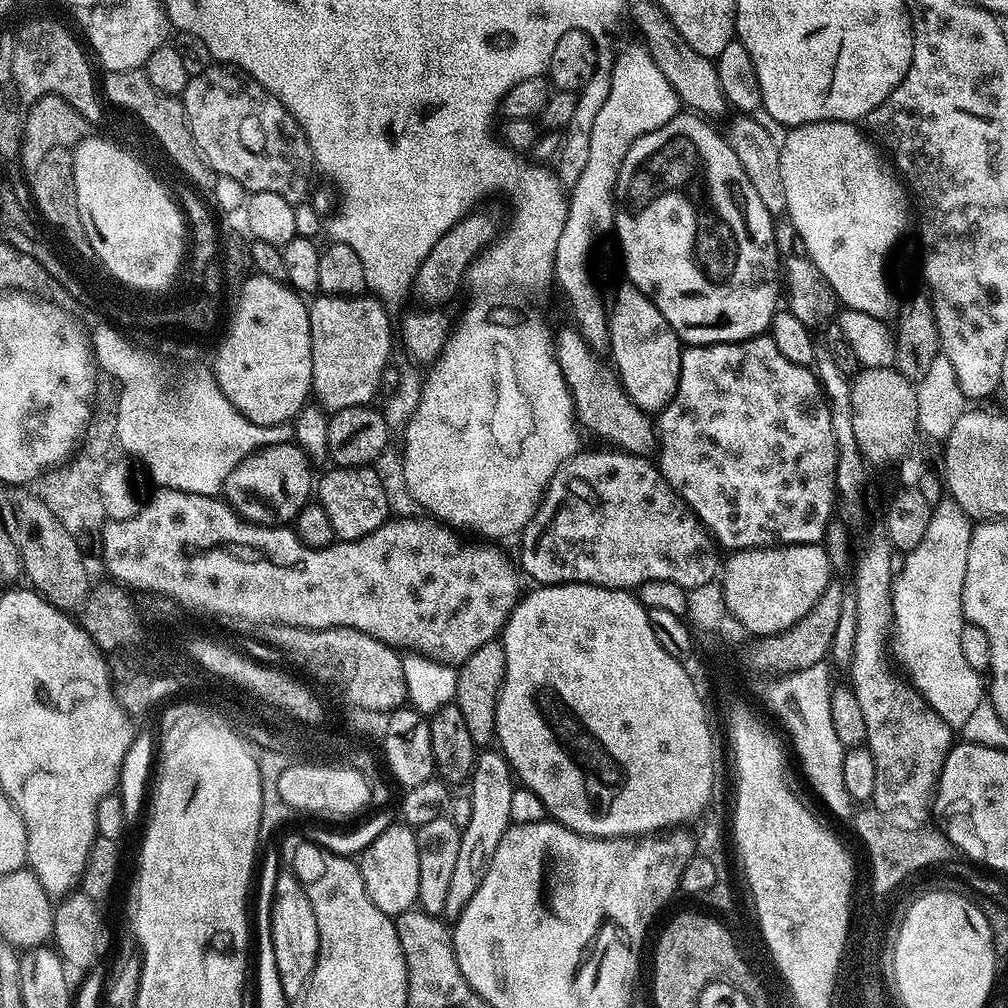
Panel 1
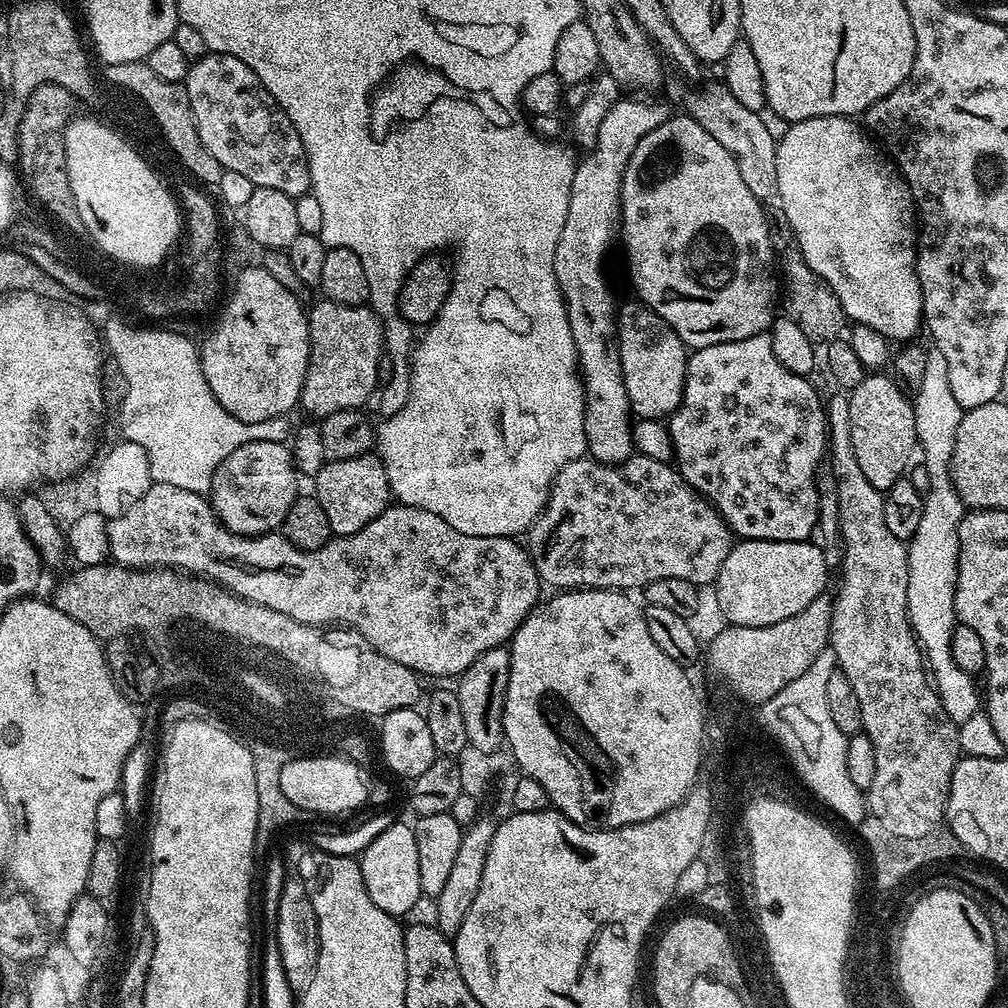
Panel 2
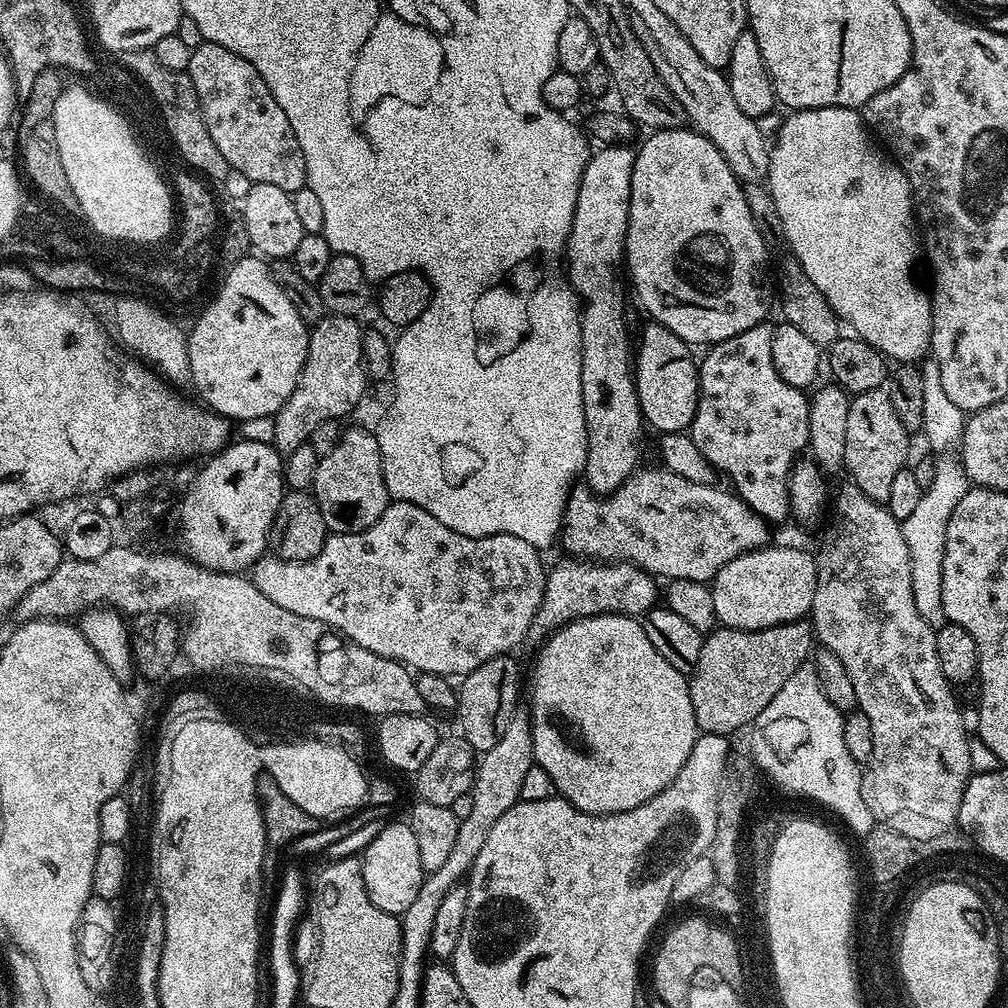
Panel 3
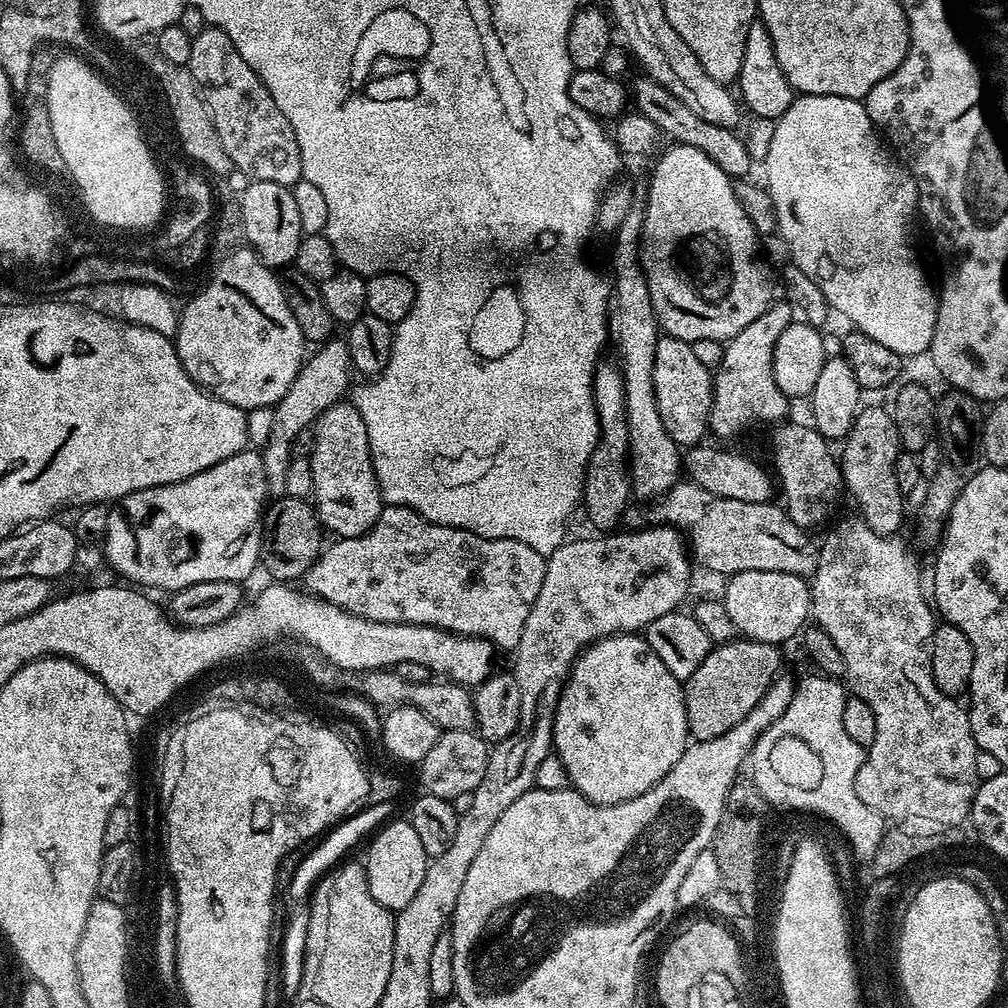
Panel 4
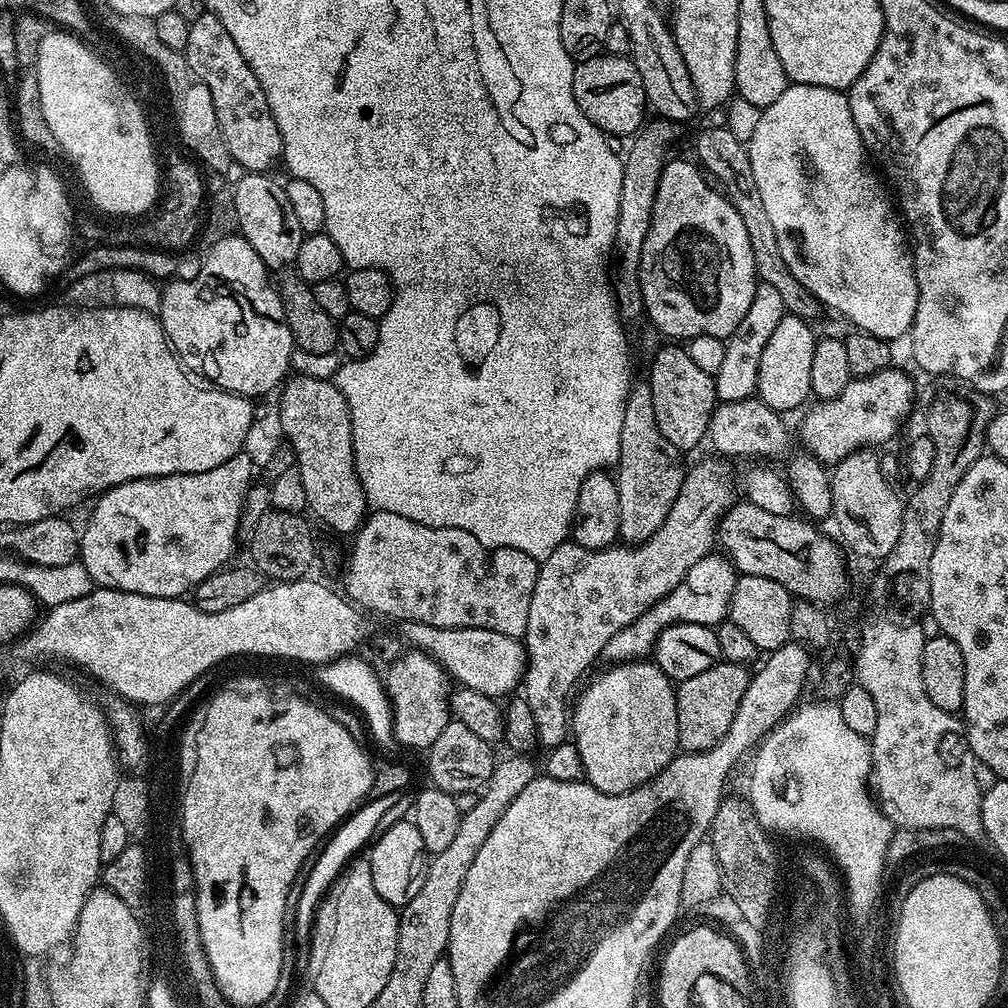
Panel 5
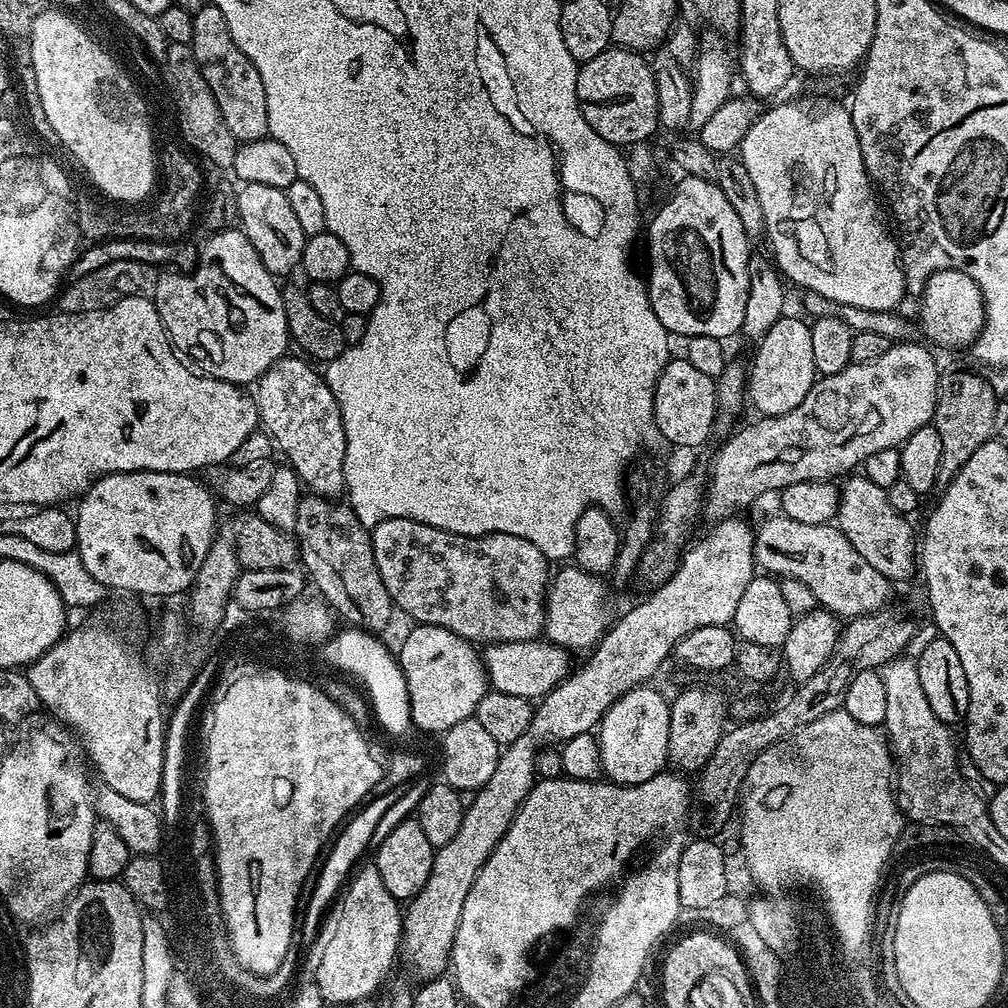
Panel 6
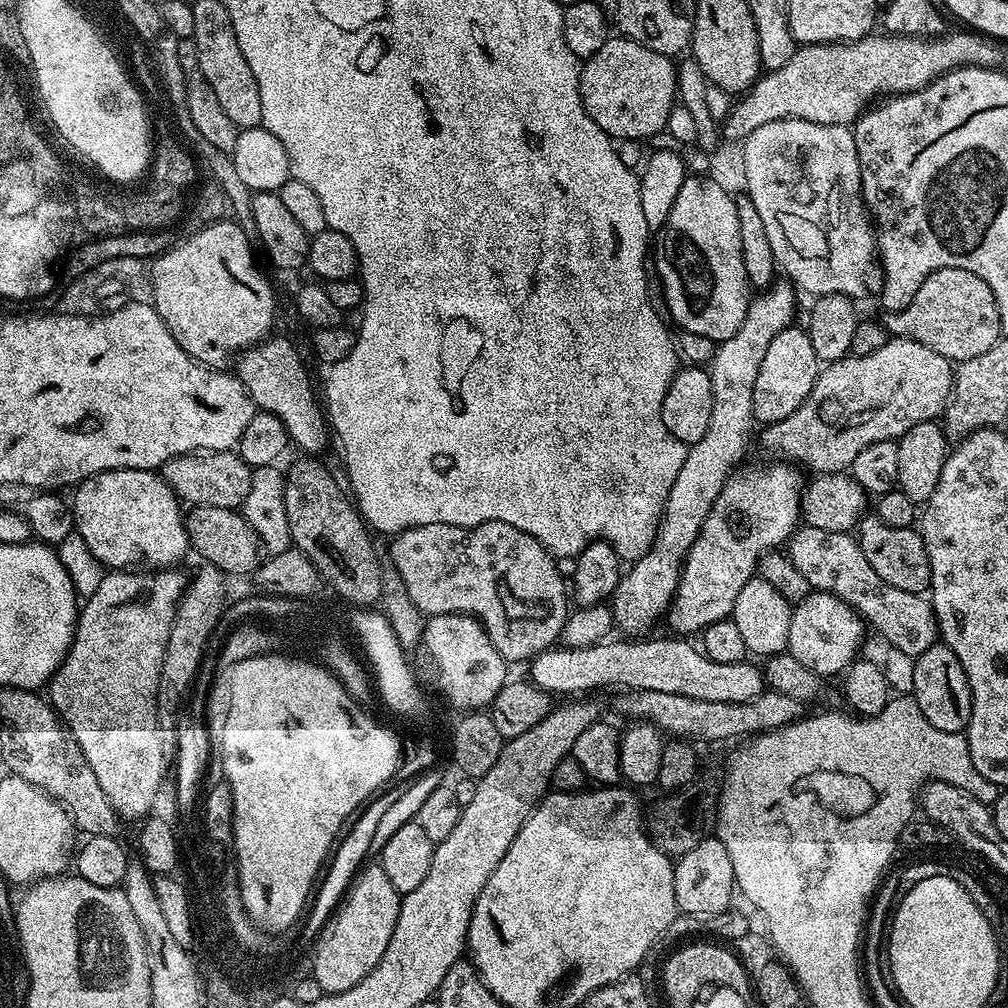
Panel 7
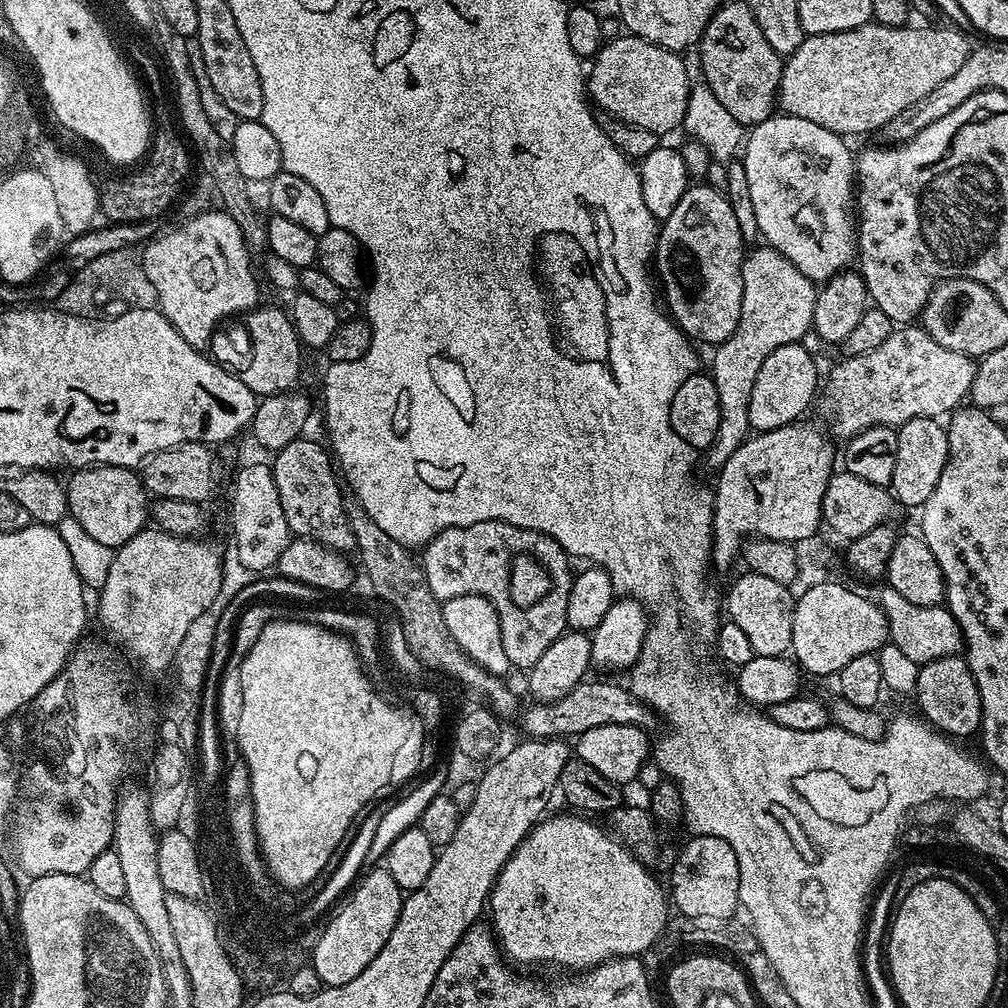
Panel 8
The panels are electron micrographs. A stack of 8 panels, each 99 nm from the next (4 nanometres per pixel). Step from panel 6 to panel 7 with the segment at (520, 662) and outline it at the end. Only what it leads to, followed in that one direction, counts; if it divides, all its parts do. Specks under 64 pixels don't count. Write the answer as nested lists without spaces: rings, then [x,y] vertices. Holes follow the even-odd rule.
[[[669,636],[670,638],[662,639],[658,638],[656,640],[644,640],[648,638],[642,638],[639,640],[627,640],[630,642],[626,642],[624,640],[618,640],[616,642],[612,642],[607,644],[608,642],[601,642],[598,644],[591,644],[590,646],[586,646],[585,648],[565,648],[563,646],[553,646],[546,649],[545,652],[539,652],[536,656],[532,657],[530,661],[530,667],[532,667],[532,676],[530,675],[531,683],[536,684],[542,690],[546,690],[547,692],[553,694],[559,694],[561,692],[561,697],[568,698],[573,694],[588,694],[588,692],[594,688],[606,688],[609,685],[612,686],[626,686],[628,690],[631,691],[654,691],[654,692],[666,692],[666,694],[676,694],[680,696],[691,697],[692,699],[698,699],[702,701],[710,701],[710,702],[732,702],[732,668],[736,668],[736,663],[714,663],[708,656],[705,656],[703,651],[700,651],[697,647],[696,649],[688,642],[684,641],[687,639],[677,638],[674,636]]]

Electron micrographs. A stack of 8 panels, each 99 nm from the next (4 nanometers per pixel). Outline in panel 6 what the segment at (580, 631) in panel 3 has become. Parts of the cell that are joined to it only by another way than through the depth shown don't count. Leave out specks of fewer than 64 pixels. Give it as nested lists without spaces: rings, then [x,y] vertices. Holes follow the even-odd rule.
[[[652,686],[631,688],[610,710],[606,710],[598,725],[600,767],[613,784],[641,784],[665,771],[670,742],[670,704]]]

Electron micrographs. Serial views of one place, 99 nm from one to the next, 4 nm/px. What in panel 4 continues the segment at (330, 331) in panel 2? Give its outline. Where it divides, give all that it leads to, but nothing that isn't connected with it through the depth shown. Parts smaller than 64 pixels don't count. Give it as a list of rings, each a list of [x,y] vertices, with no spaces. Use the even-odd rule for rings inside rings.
[[[333,338],[325,341],[309,355],[309,358],[300,367],[290,390],[273,405],[271,409],[270,422],[268,422],[268,441],[261,447],[260,453],[263,458],[262,472],[266,479],[266,490],[268,499],[280,500],[286,495],[287,474],[291,462],[291,442],[296,434],[302,429],[309,428],[315,423],[317,417],[327,410],[331,405],[343,399],[349,391],[350,374],[352,367],[348,348],[343,339]]]

